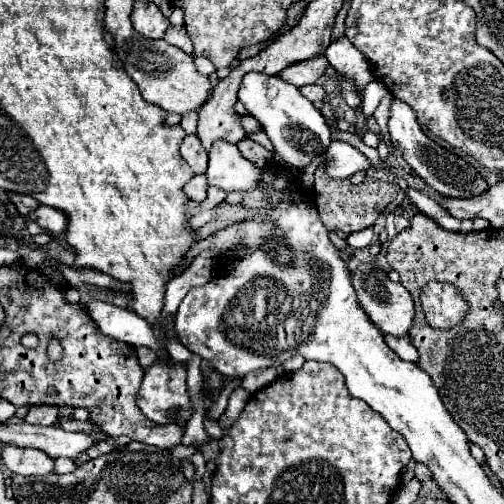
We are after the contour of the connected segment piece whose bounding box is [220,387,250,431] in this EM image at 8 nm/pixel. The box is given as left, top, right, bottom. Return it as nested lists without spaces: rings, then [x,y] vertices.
[[[236,387],[236,389],[230,393],[230,397],[228,397],[228,407],[226,407],[224,415],[220,417],[220,427],[222,427],[224,431],[226,431],[228,425],[242,413],[242,409],[244,409],[244,405],[246,405],[248,399],[250,399],[250,393],[248,393],[244,387]]]

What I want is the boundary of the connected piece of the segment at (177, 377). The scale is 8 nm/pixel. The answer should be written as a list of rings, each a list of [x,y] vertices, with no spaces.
[[[154,363],[144,371],[136,405],[150,421],[162,425],[164,409],[174,409],[174,401],[182,401],[180,407],[190,407],[186,389],[186,369],[180,363]]]

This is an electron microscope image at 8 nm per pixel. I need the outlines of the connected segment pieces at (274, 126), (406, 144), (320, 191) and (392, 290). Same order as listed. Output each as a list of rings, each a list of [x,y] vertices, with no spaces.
[[[262,73],[244,75],[238,89],[238,99],[244,103],[248,113],[262,123],[264,133],[270,137],[276,149],[276,155],[280,155],[292,167],[304,169],[312,163],[312,159],[320,157],[328,149],[332,139],[322,113],[312,105],[312,101],[302,97],[296,87],[282,81],[280,77]]]
[[[392,97],[392,111],[390,111],[390,121],[388,121],[388,131],[392,137],[392,143],[396,143],[396,147],[402,151],[404,159],[414,167],[414,171],[418,173],[418,177],[422,177],[430,187],[434,187],[442,197],[456,197],[456,199],[470,199],[476,195],[482,195],[484,191],[488,191],[488,183],[486,179],[478,173],[478,169],[474,165],[470,165],[468,161],[464,161],[462,157],[458,157],[452,151],[444,151],[436,141],[432,141],[430,137],[426,137],[416,121],[414,111]]]
[[[319,166],[315,171],[313,188],[313,200],[322,213],[322,223],[328,225],[328,229],[338,229],[344,233],[362,231],[378,219],[378,215],[386,209],[388,203],[396,199],[396,187],[386,181],[376,181],[366,177],[360,185],[350,183],[350,179],[332,179],[332,177],[320,177]]]
[[[360,263],[356,267],[356,271],[352,273],[352,285],[356,289],[356,295],[358,295],[362,309],[366,311],[370,321],[382,333],[386,333],[386,335],[390,333],[390,335],[396,335],[396,337],[408,335],[408,331],[414,323],[414,301],[412,301],[406,287],[402,287],[400,283],[392,283],[388,279],[386,271],[382,271],[376,263]]]

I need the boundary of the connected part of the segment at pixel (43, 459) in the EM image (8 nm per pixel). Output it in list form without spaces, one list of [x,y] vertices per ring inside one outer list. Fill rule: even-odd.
[[[2,447],[2,463],[8,471],[30,477],[30,475],[48,475],[54,471],[54,461],[38,449],[20,449],[20,447]]]

